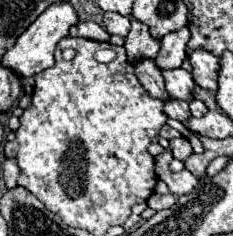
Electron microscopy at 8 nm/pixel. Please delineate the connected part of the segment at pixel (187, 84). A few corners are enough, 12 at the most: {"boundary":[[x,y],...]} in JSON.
{"boundary":[[184,68],[162,72],[166,92],[176,100],[192,100],[194,80]]}

